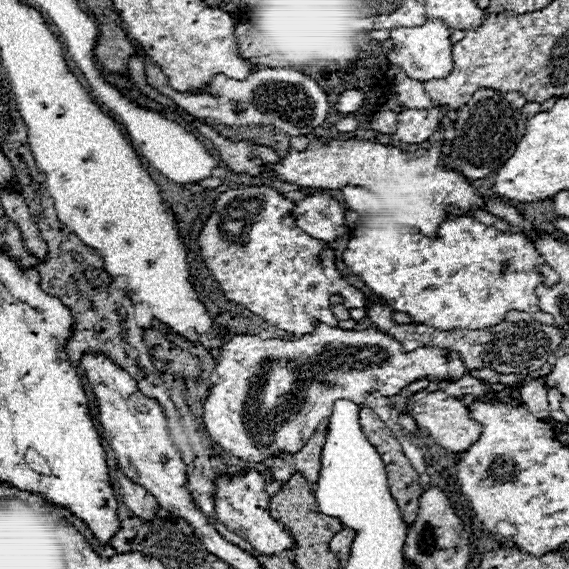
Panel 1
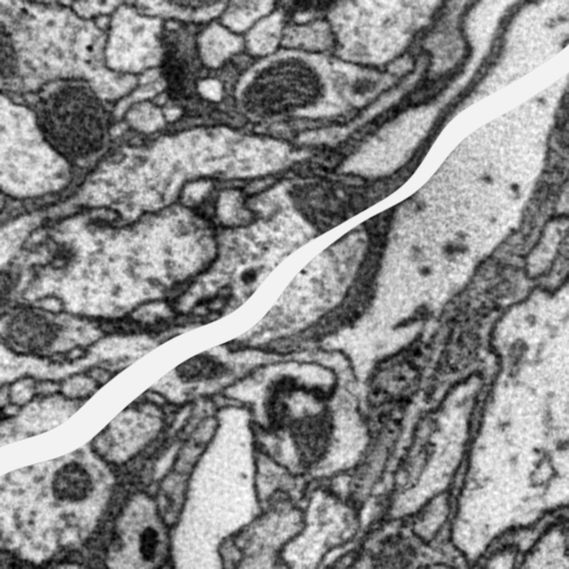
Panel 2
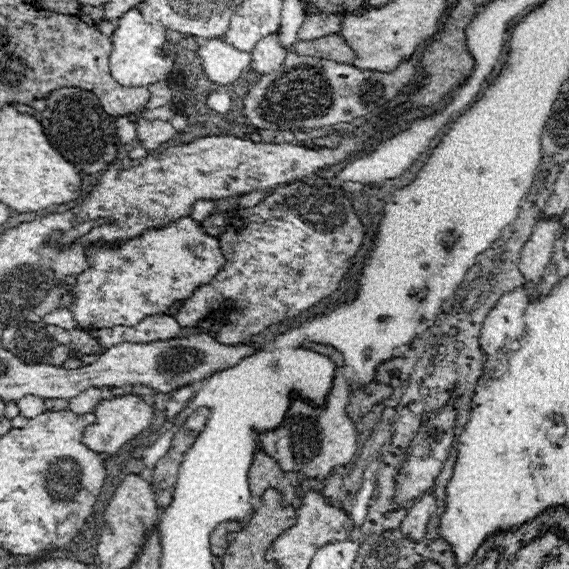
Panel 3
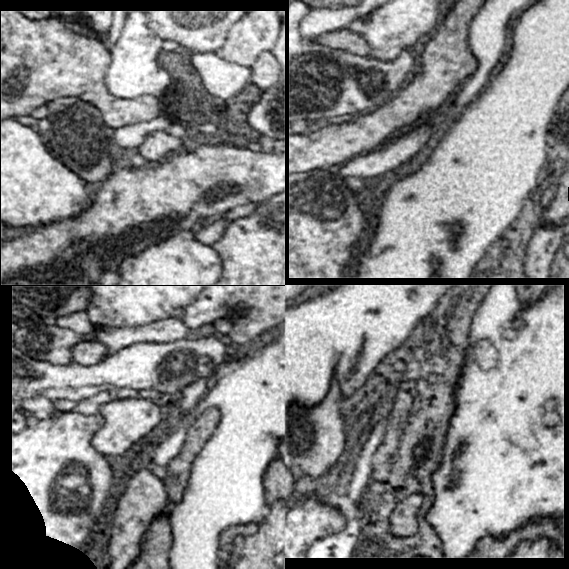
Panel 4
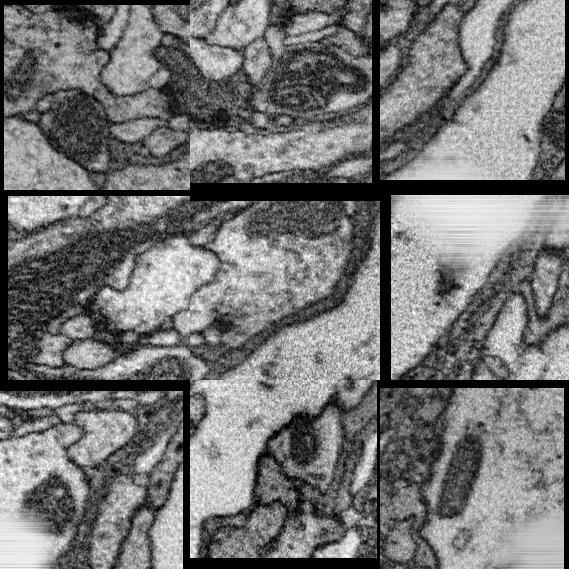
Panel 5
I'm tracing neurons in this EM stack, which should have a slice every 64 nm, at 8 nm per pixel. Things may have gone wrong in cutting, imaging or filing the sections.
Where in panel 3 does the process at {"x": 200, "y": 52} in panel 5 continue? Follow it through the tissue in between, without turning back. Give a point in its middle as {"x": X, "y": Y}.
{"x": 223, "y": 66}

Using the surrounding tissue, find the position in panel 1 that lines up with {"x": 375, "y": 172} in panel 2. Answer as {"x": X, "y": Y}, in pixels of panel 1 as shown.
{"x": 190, "y": 176}

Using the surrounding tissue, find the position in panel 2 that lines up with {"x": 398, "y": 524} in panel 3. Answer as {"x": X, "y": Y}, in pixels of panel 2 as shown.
{"x": 404, "y": 532}

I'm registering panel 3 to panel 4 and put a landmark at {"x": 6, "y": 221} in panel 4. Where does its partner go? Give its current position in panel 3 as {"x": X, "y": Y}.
{"x": 6, "y": 211}

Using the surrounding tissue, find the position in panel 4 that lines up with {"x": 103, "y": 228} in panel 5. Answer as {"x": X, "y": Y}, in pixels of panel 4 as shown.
{"x": 95, "y": 232}

